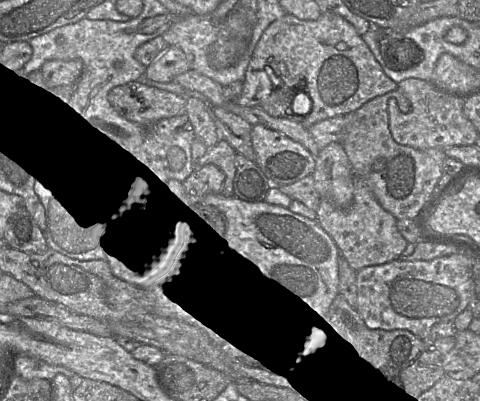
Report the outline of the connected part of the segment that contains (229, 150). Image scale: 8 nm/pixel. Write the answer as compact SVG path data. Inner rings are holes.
M218 141L208 148L205 154L195 163L195 168L213 164L224 173L223 187L220 194L224 197L233 196L233 182L236 173L235 150L225 141Z

